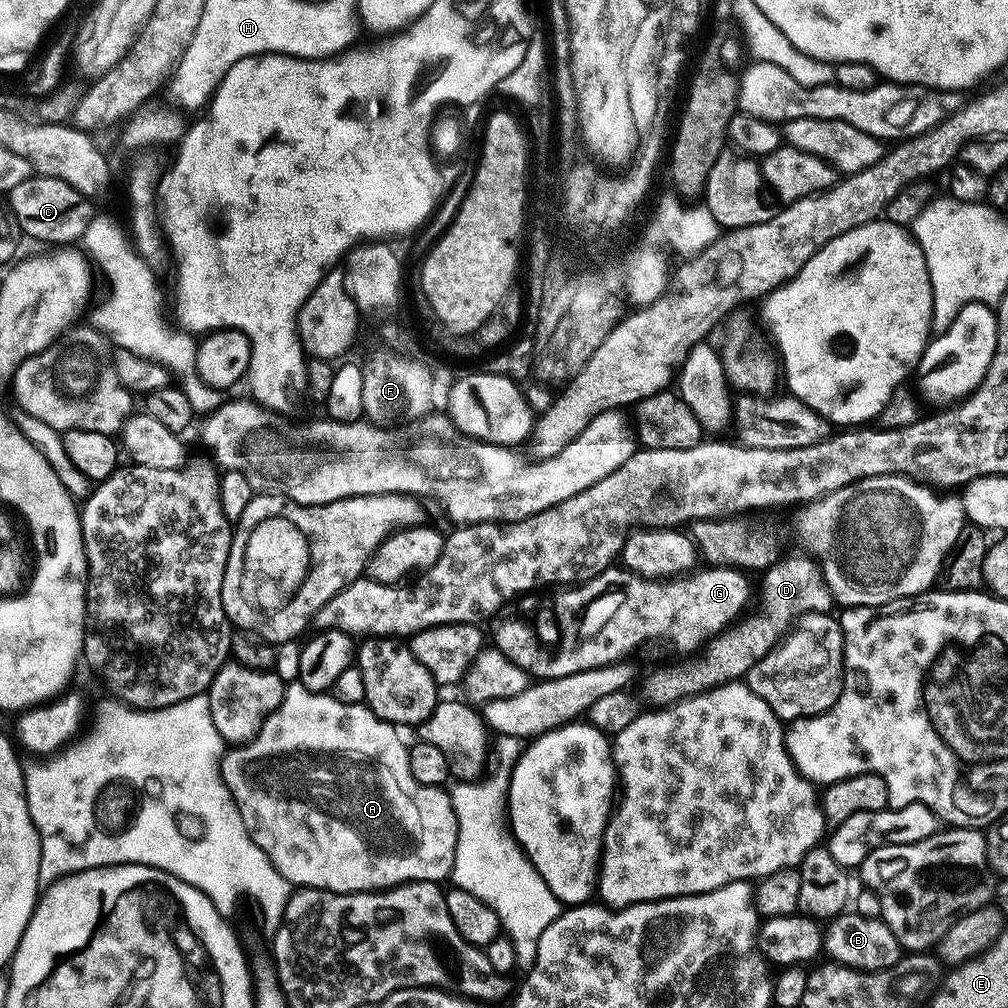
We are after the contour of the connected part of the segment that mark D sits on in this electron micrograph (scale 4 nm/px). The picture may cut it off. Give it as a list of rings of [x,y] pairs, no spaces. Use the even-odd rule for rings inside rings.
[[[799,555],[781,557],[765,569],[758,590],[758,611],[747,613],[730,624],[719,635],[712,637],[697,654],[691,655],[694,657],[652,671],[645,678],[639,695],[644,695],[652,703],[649,705],[667,706],[708,692],[718,685],[737,683],[747,677],[749,670],[776,646],[797,618],[809,612],[829,613],[834,601],[823,582],[819,564],[807,555]]]

